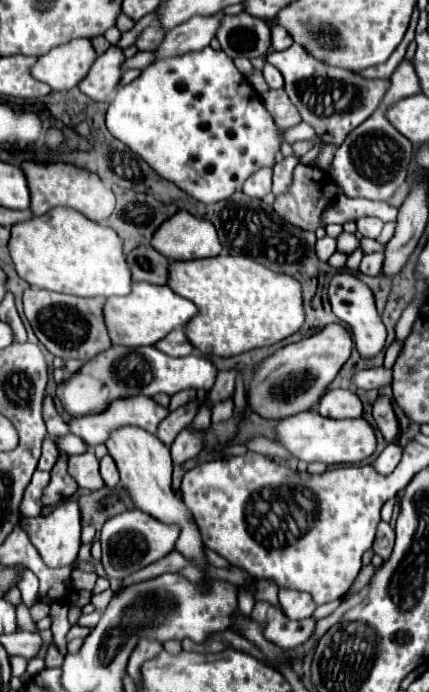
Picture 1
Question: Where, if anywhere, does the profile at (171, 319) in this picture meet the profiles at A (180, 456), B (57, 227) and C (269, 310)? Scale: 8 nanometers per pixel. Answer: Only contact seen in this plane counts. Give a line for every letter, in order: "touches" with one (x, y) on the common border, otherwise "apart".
A: apart
B: touches (121, 295)
C: touches (186, 299)

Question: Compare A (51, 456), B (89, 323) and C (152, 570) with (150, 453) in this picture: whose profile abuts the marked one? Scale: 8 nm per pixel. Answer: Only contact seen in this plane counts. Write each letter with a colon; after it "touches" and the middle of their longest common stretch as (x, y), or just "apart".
A: apart
B: apart
C: touches (184, 555)

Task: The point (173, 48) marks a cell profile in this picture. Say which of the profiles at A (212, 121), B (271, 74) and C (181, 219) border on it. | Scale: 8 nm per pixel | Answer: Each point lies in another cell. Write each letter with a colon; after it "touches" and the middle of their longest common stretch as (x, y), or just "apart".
A: touches (183, 53)
B: apart
C: apart

